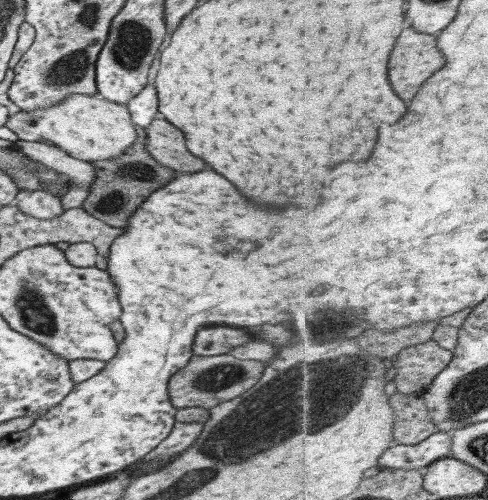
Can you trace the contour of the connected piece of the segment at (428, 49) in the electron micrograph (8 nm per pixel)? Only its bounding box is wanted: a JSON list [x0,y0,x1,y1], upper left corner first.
[391,28,445,100]

